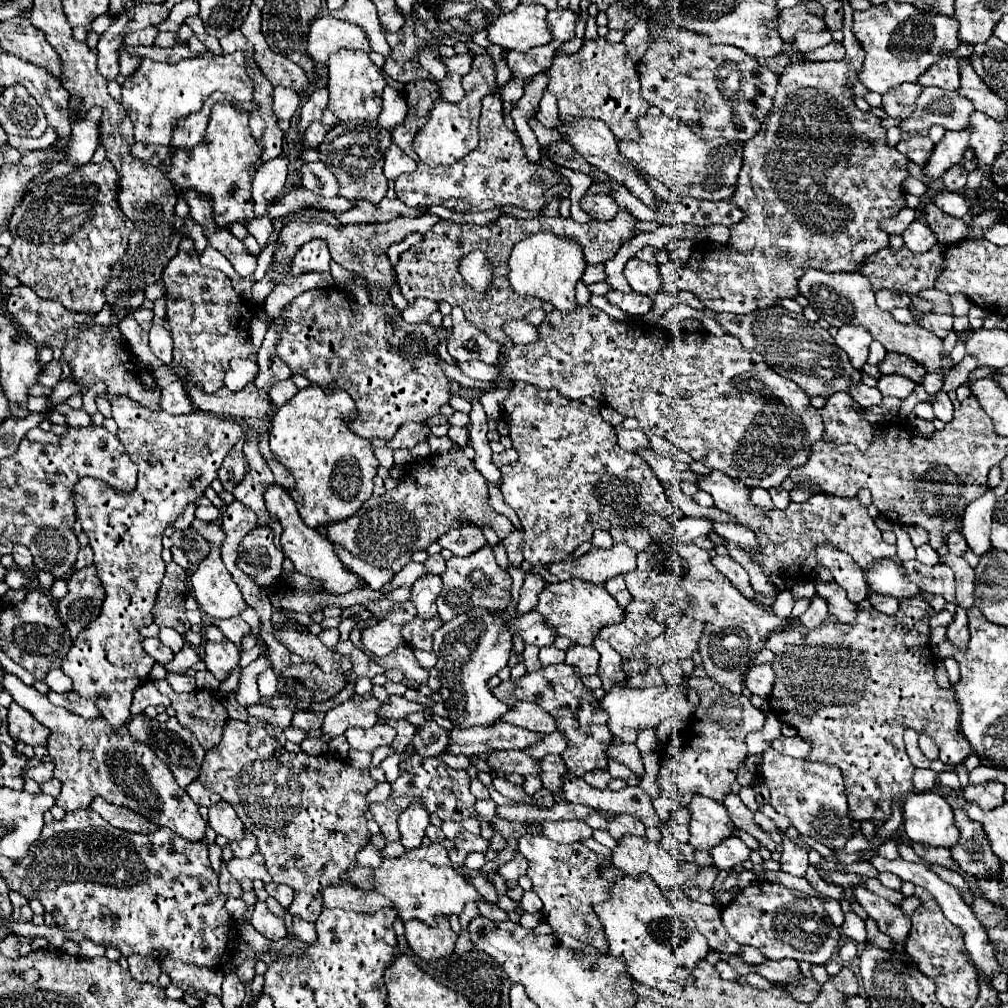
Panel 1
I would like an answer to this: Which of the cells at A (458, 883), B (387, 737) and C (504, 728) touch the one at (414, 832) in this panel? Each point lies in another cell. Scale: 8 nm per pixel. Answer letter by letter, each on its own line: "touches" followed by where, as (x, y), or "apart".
A: touches (414, 848)
B: apart
C: apart

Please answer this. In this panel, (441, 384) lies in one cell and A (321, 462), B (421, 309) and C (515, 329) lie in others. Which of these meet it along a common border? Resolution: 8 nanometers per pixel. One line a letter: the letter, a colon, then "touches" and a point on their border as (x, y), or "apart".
A: touches (354, 404)
B: touches (411, 322)
C: apart

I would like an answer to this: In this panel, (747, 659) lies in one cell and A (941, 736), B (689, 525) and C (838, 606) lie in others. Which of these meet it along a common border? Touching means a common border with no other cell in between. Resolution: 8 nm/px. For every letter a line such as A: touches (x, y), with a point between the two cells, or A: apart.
A: touches (775, 632)
B: touches (682, 541)
C: apart

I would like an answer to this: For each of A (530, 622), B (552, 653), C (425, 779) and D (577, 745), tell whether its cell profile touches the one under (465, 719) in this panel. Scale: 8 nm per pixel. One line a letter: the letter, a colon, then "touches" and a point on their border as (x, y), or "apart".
A: touches (506, 629)
B: apart
C: apart
D: touches (498, 699)

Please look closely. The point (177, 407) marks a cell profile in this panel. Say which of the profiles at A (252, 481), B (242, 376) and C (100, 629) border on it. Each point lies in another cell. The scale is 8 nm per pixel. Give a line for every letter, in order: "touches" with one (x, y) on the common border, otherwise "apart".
A: apart
B: apart
C: touches (177, 414)

